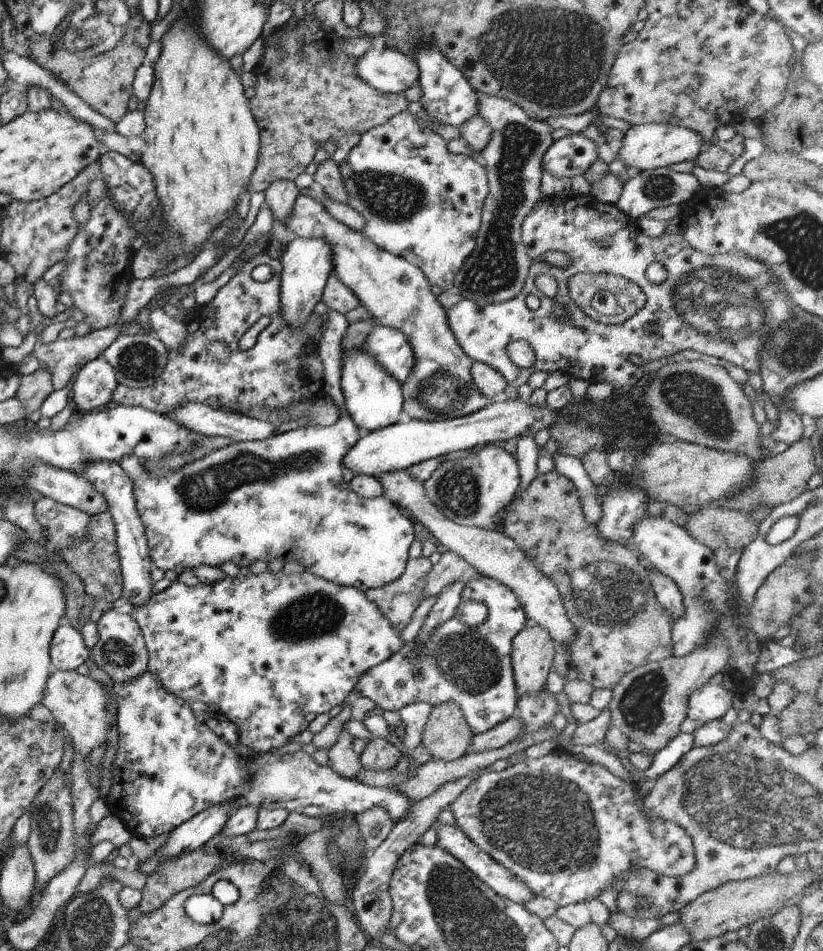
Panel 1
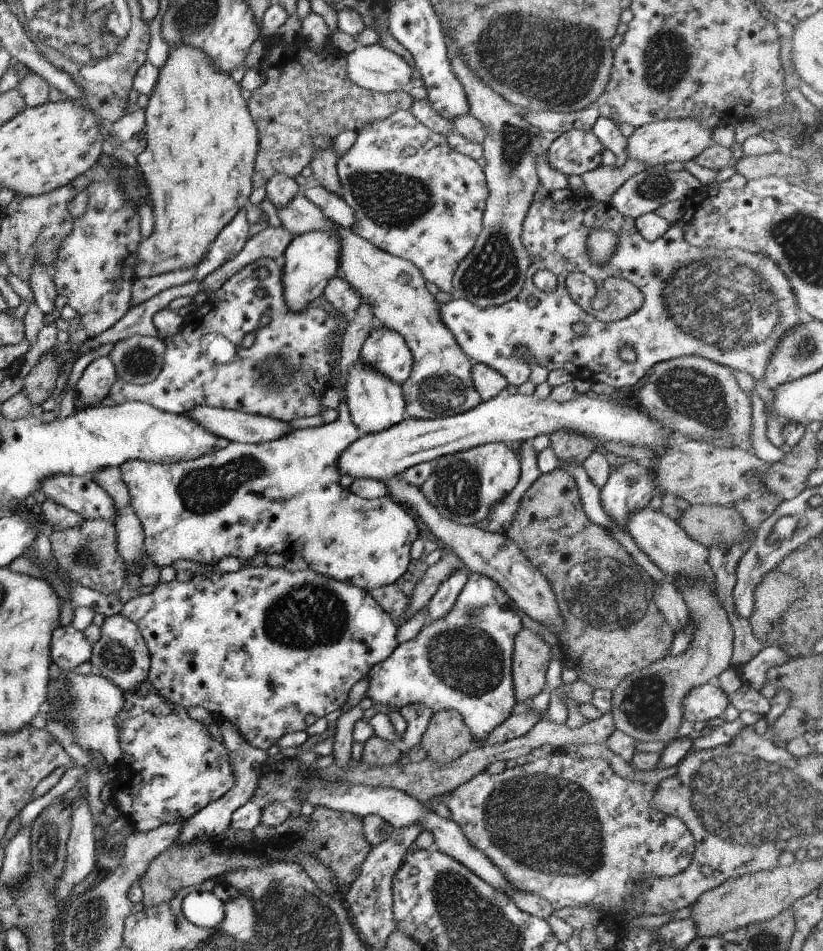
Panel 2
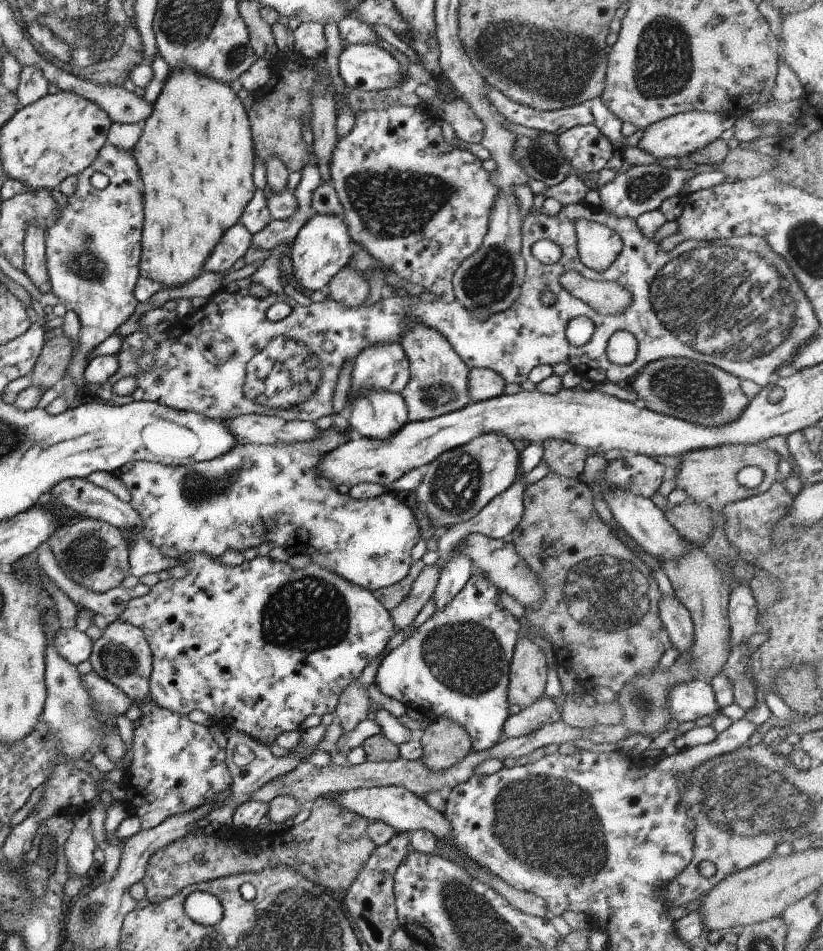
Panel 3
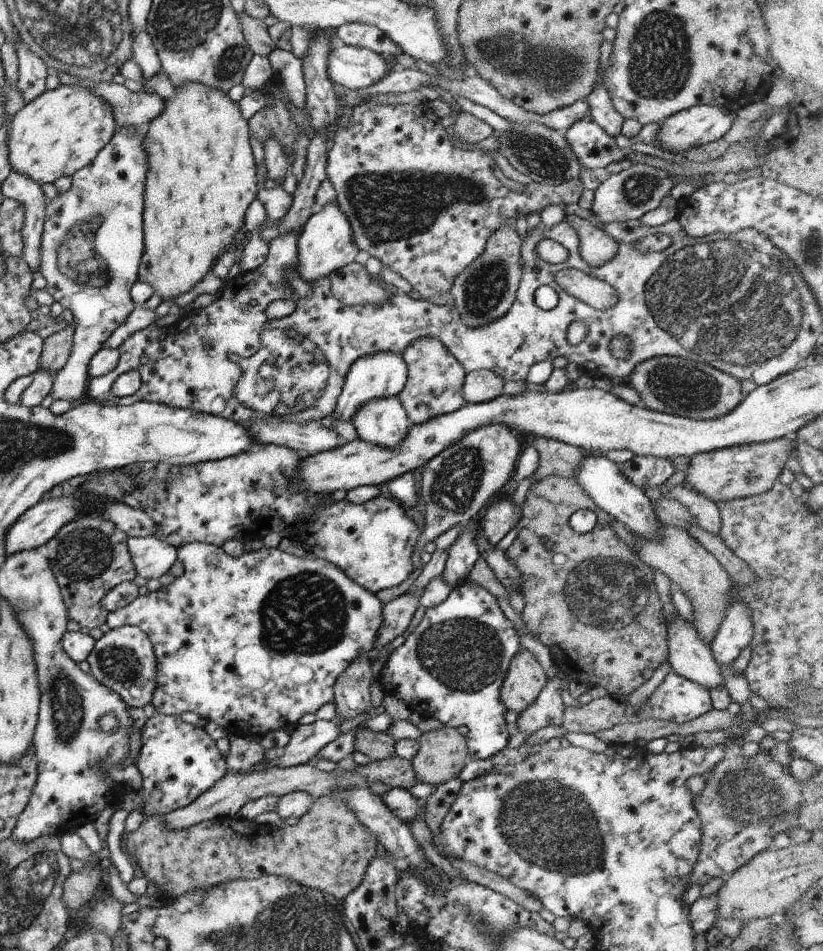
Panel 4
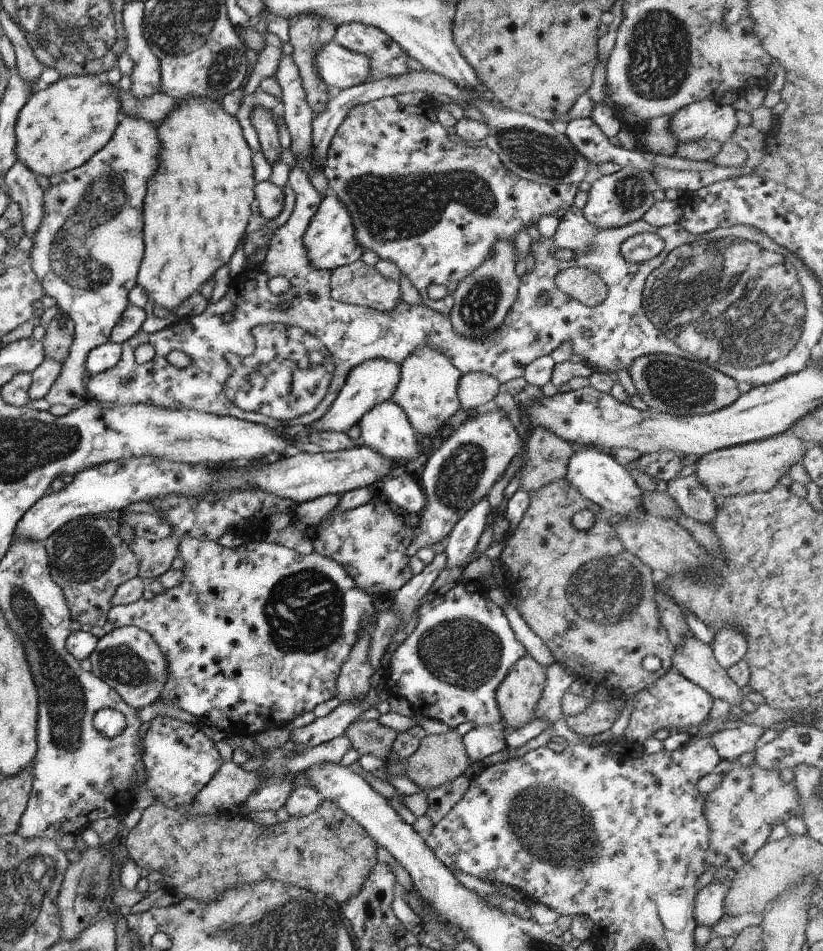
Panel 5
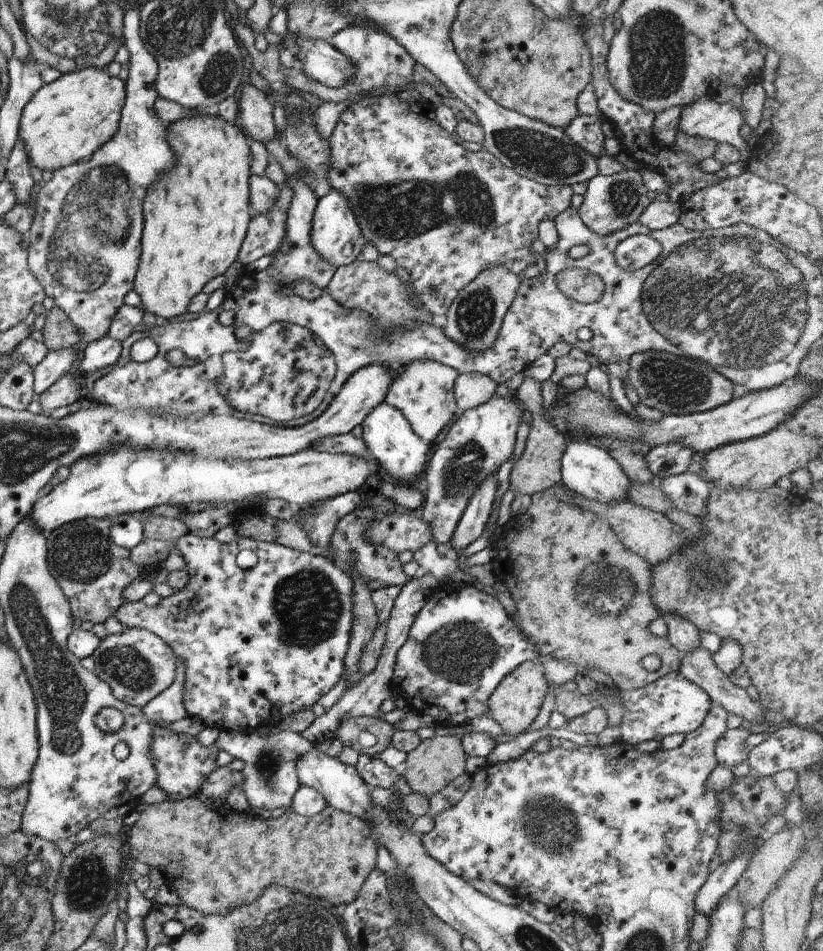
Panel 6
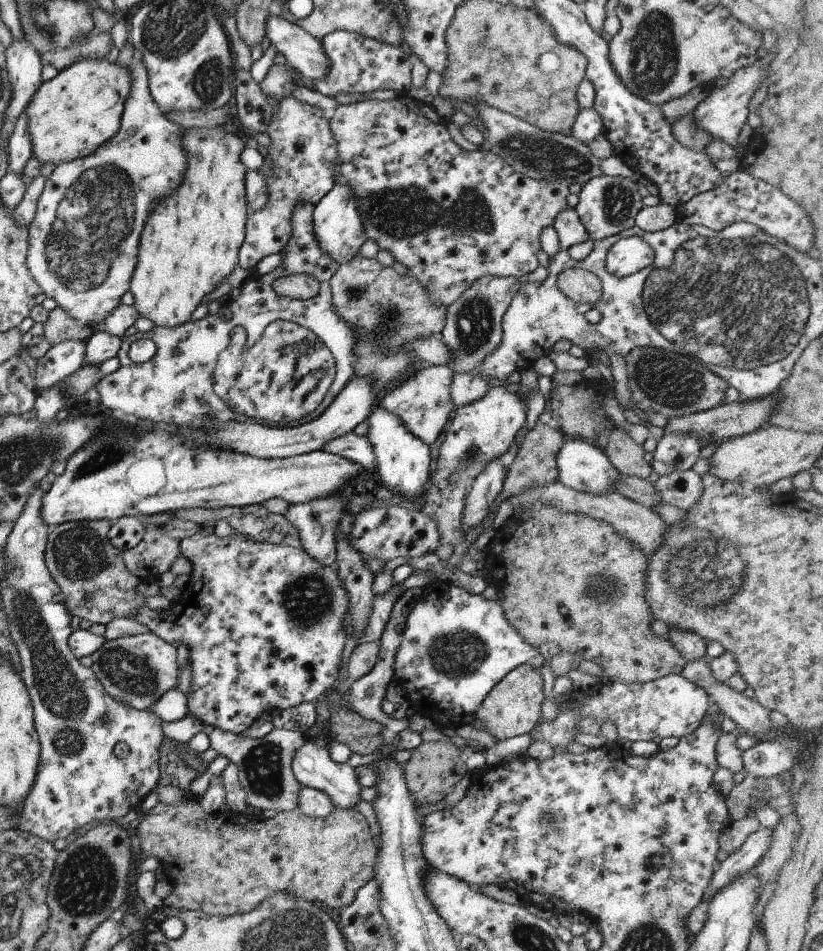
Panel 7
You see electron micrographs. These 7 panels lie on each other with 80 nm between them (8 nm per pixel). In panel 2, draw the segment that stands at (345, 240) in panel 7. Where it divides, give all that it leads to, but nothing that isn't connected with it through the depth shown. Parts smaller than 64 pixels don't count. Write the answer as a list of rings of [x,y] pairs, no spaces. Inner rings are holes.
[[[311,231],[293,236],[282,254],[284,264],[281,266],[283,300],[290,311],[304,311],[309,307],[309,302],[316,301],[322,295],[329,279],[339,274],[339,253],[340,242],[335,232]]]

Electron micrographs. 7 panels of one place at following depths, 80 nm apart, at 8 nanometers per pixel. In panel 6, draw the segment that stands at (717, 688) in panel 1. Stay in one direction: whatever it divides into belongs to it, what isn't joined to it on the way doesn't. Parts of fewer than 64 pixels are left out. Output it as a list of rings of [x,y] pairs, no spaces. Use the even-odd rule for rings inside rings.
[[[669,671],[657,680],[630,691],[613,689],[615,696],[623,704],[622,718],[619,724],[620,740],[634,747],[643,740],[651,740],[657,734],[687,734],[695,730],[709,712],[711,702],[708,694],[696,684],[689,682],[679,672]]]

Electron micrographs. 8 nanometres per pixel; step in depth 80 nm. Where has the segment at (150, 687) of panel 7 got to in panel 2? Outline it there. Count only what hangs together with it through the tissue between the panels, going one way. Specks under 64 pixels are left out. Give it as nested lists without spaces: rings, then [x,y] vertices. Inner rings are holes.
[[[120,612],[105,617],[99,628],[100,638],[93,644],[89,660],[92,670],[111,681],[122,692],[135,690],[147,678],[150,665],[149,653],[139,629]]]

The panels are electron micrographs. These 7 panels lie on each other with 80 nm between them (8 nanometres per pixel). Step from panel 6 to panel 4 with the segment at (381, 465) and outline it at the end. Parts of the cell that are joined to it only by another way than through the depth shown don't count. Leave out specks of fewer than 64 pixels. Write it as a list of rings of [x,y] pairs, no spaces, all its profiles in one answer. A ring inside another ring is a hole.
[[[397,395],[369,399],[350,421],[359,439],[391,450],[400,445],[411,425]]]

